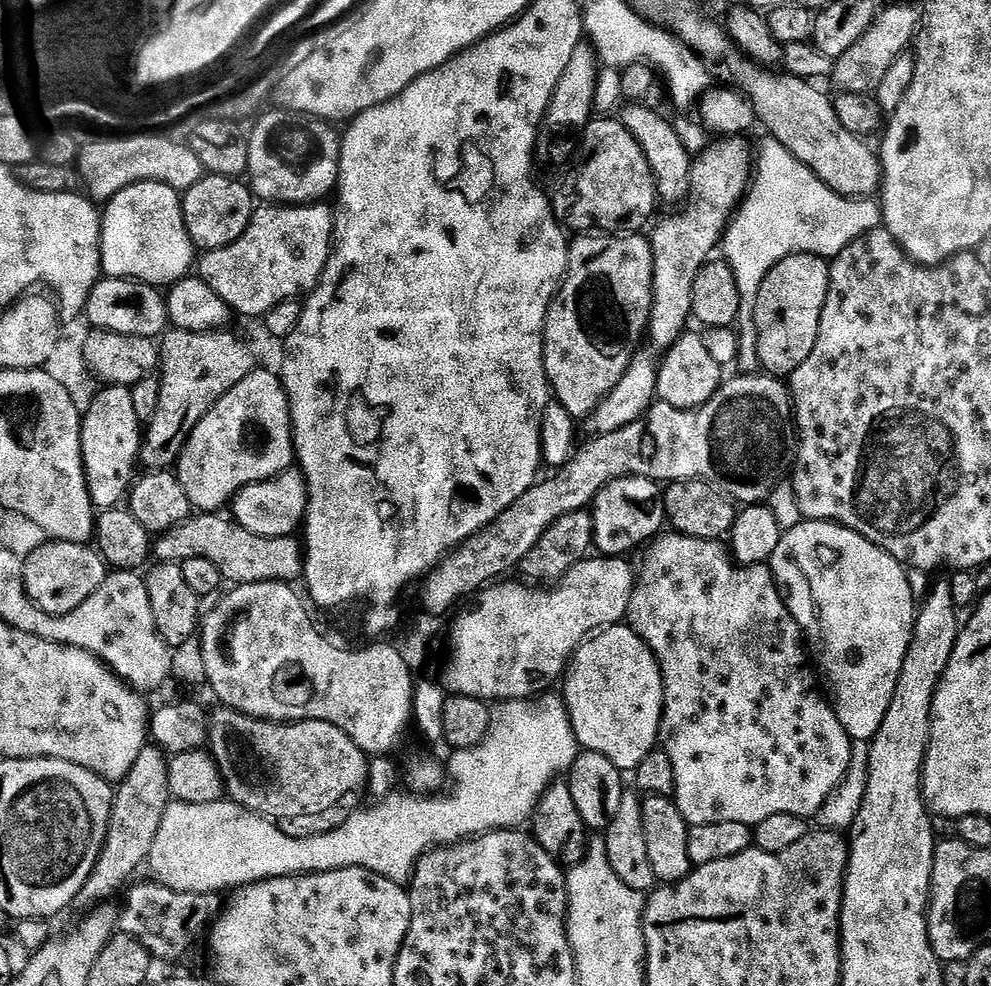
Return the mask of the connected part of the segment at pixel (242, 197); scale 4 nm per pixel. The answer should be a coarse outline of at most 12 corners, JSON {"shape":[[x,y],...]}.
{"shape":[[206,174],[183,193],[200,250],[230,246],[252,221],[240,178]]}

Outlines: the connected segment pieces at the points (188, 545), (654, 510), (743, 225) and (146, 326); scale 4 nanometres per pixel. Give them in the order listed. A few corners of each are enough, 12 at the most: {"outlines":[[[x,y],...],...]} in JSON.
{"outlines":[[[193,514],[154,540],[160,562],[206,558],[233,585],[301,579],[295,535]],[[611,480],[590,508],[597,553],[623,557],[661,535],[662,488]],[[777,140],[722,237],[738,282],[738,368],[760,368],[766,274],[799,252],[831,258],[881,227]],[[101,278],[86,319],[102,332],[153,338],[170,324],[159,287]]]}

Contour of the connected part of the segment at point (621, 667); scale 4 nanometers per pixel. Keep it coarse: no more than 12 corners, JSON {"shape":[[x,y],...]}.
{"shape":[[631,627],[589,636],[564,705],[624,774],[657,751],[664,679]]}

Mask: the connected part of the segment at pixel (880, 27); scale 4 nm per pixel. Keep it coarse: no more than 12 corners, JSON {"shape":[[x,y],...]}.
{"shape":[[892,4],[839,56],[837,89],[875,93],[913,47],[922,12]]}

